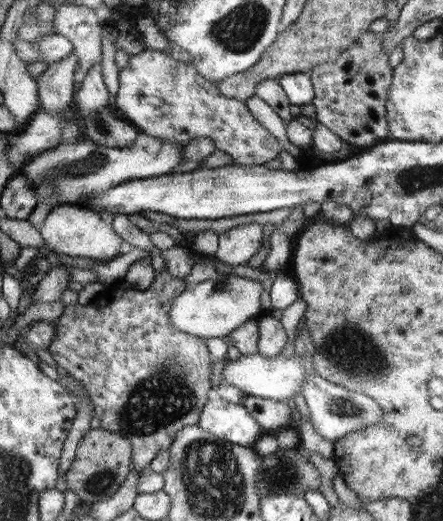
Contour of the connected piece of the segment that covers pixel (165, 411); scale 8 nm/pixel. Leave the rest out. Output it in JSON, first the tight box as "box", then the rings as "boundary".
{"box":[49,267,215,472],"boundary":[[[164,267],[157,273],[154,281],[146,290],[138,291],[138,289],[132,289],[130,285],[126,285],[124,281],[120,281],[113,286],[107,287],[97,298],[94,303],[87,305],[82,304],[68,304],[63,311],[62,317],[57,321],[57,334],[49,345],[50,355],[55,361],[63,367],[64,372],[70,376],[79,379],[85,389],[91,396],[91,402],[94,406],[95,417],[100,419],[101,427],[108,431],[119,433],[130,440],[132,451],[132,469],[136,468],[139,472],[144,468],[148,468],[151,461],[157,456],[157,453],[168,450],[171,443],[174,441],[176,434],[187,425],[196,425],[199,422],[199,415],[204,407],[204,404],[213,396],[212,383],[210,379],[212,377],[212,363],[215,360],[215,356],[210,353],[206,338],[196,337],[178,329],[170,319],[170,308],[172,302],[182,294],[187,287],[184,287],[183,281],[172,275],[168,268]]]}

